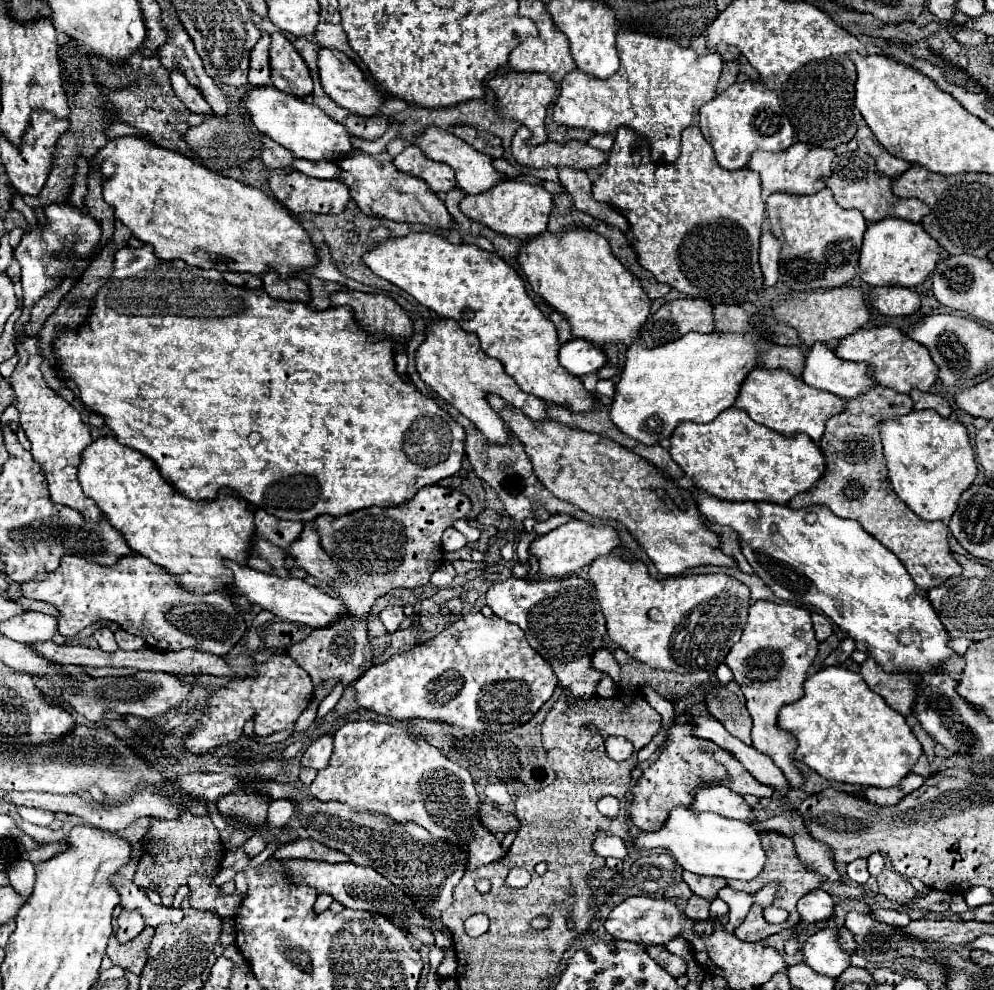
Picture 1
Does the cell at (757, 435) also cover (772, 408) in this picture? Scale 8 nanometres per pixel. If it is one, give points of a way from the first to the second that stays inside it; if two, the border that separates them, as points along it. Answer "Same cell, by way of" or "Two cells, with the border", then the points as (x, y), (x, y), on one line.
Two cells, with the border (734, 405), (736, 408), (745, 410), (752, 420), (755, 420), (762, 426), (766, 426), (766, 428), (777, 430), (785, 435), (804, 433), (819, 445)

